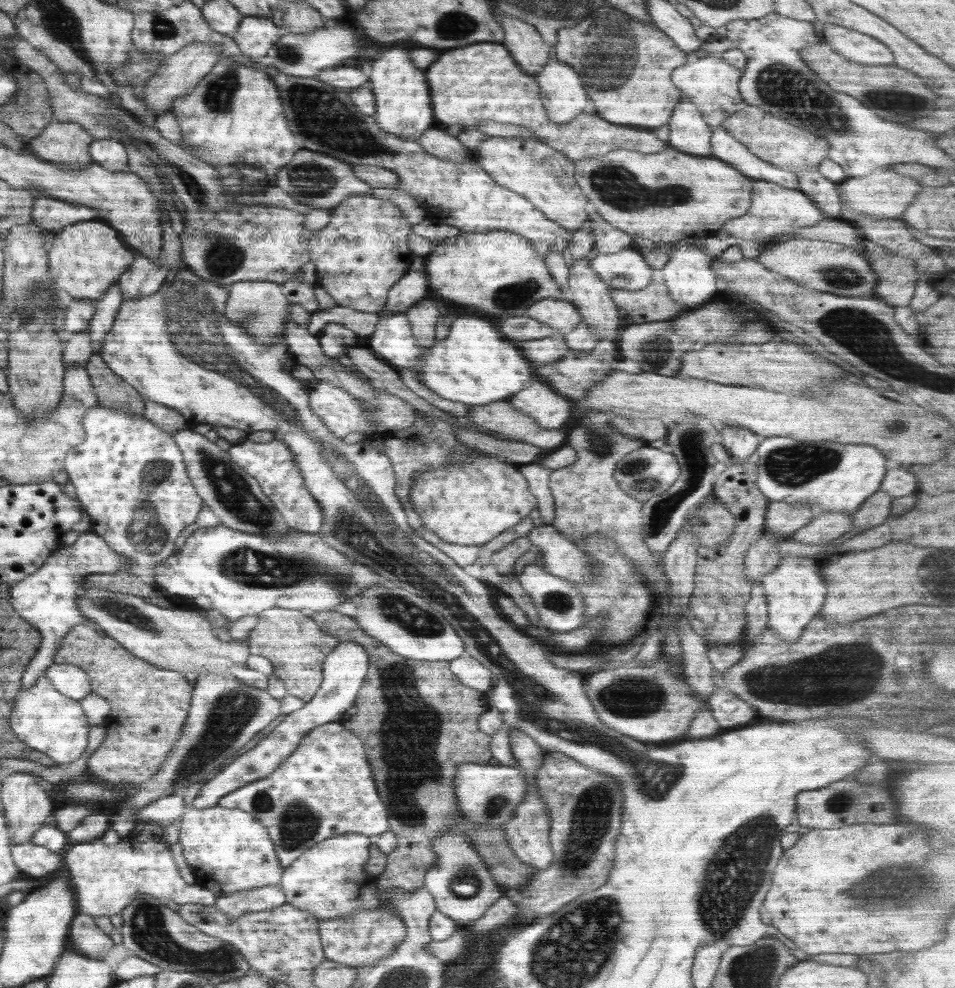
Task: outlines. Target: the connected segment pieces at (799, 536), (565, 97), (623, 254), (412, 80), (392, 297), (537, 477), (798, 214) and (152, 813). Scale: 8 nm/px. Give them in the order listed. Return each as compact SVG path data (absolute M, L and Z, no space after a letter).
M817 514L806 526L789 535L788 540L804 545L818 545L828 543L852 529L854 514Z
M552 58L536 76L542 104L548 112L548 120L554 124L566 124L586 110L588 95L578 74L569 66Z
M632 249L620 250L616 254L603 254L590 259L589 267L606 284L608 288L617 290L643 290L651 284L654 273L653 268L648 267L643 254Z
M396 44L390 48L383 46L384 54L374 60L369 67L368 87L374 94L376 102L376 124L394 136L400 136L405 140L416 141L428 128L432 128L437 121L432 112L430 88L426 80L425 72L422 69L414 68L412 60L408 58L408 52L412 52L410 44Z
M406 272L398 282L391 286L387 295L385 308L392 313L406 313L413 305L416 305L429 290L427 275L425 272Z
M534 462L518 468L522 476L528 481L528 490L532 496L536 497L537 509L542 516L542 522L546 525L552 525L554 516L556 516L556 511L554 511L556 507L554 507L552 490L550 490L550 475L553 470Z
M753 180L754 194L752 194L752 206L746 214L740 218L732 218L726 221L721 230L730 236L743 238L744 240L765 240L765 242L779 242L780 235L794 233L798 228L810 227L824 219L822 212L806 198L802 191L782 188L774 182L764 180Z
M175 793L150 803L148 807L137 811L137 818L139 821L153 822L162 828L178 823L185 812L182 809L183 797Z

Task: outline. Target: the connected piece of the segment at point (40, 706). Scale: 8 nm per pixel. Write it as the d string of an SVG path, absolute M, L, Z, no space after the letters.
M40 676L38 682L30 688L22 686L14 702L14 734L24 743L49 756L54 763L66 764L77 760L86 750L90 724L86 722L81 702L63 695L49 678Z

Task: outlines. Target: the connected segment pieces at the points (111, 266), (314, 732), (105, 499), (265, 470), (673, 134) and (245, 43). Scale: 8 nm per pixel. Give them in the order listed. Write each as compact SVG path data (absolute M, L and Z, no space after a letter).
M97 219L78 222L54 231L54 240L47 248L50 276L57 291L67 300L84 300L96 304L107 294L107 291L130 270L136 254L128 248L119 232L105 220Z
M340 721L327 722L312 728L295 752L278 771L263 780L246 784L218 800L217 805L236 808L256 816L269 832L280 865L290 866L302 853L317 842L343 834L365 834L373 839L389 830L386 808L381 804L360 738L346 730Z
M101 402L82 418L82 429L86 429L85 441L68 451L64 466L78 500L89 514L92 532L101 535L111 549L116 549L132 561L132 566L128 566L130 574L140 577L142 582L154 583L154 565L172 555L178 535L196 521L200 509L204 507L188 476L181 450L172 435L144 416L112 411L101 406Z
M245 439L240 443L232 444L229 448L229 454L240 468L258 481L264 495L272 501L289 527L300 530L300 532L308 532L308 534L320 532L322 510L320 510L318 502L306 490L304 478L294 462L294 456L284 442L273 439L271 442L258 443Z
M683 97L670 120L668 146L678 152L689 153L690 155L704 155L704 158L712 158L712 145L710 144L713 128L706 124L702 112Z
M244 16L240 26L232 34L232 40L239 46L242 54L258 61L266 56L272 45L280 38L280 26L262 16Z

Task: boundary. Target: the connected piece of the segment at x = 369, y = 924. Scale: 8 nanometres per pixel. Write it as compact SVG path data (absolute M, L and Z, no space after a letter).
M360 910L350 918L346 916L317 922L325 958L351 967L380 961L404 941L407 933L398 916L390 916L384 910Z

